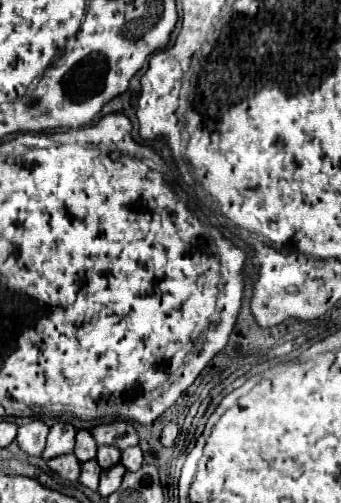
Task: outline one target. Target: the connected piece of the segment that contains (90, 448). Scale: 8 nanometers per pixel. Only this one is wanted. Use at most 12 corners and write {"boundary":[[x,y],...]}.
{"boundary":[[90,430],[76,434],[76,458],[80,462],[96,456],[96,442]]}

